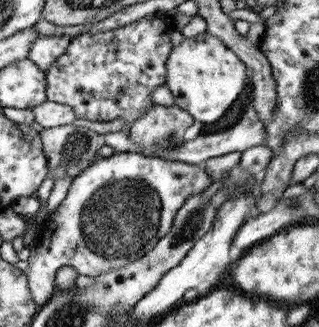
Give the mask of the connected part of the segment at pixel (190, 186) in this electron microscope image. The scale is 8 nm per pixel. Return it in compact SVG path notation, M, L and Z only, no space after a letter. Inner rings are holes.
M117 153L102 159L95 159L80 175L73 178L66 198L48 215L41 232L34 240L26 276L30 276L30 289L33 300L46 304L56 291L55 273L62 266L72 266L82 276L100 276L112 270L126 267L126 264L145 256L173 228L178 210L184 206L192 194L203 192L210 186L211 178L202 165L166 160L162 156L144 155L144 153Z

